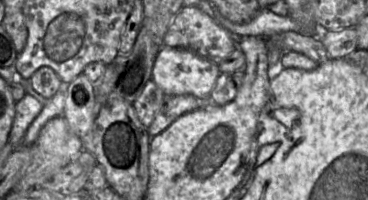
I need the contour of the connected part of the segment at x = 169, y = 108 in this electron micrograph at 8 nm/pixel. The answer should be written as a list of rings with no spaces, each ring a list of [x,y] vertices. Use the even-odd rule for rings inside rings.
[[[193,95],[165,96],[161,108],[147,128],[148,134],[151,138],[158,135],[180,116],[201,108],[206,100],[198,99]]]

